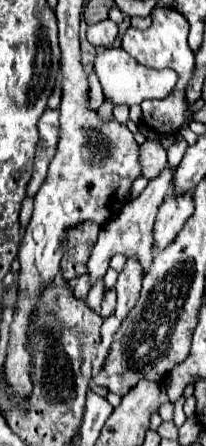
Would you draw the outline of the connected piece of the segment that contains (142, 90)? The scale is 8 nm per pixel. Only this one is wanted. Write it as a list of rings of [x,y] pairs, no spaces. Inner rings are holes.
[[[106,48],[102,54],[98,54],[94,60],[94,70],[96,70],[96,76],[100,80],[104,100],[110,100],[112,106],[118,106],[118,104],[134,106],[134,104],[142,104],[144,100],[164,98],[164,96],[168,96],[168,92],[172,92],[172,88],[178,82],[178,76],[174,70],[146,68],[146,66],[138,64],[122,48]]]

